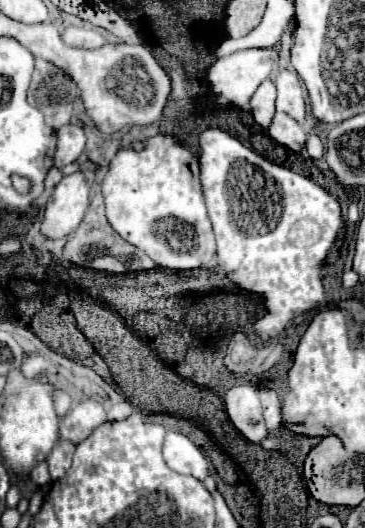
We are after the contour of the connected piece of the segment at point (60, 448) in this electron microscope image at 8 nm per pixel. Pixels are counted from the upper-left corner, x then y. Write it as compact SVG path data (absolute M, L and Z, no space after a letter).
M58 442L54 446L54 450L48 456L48 468L50 468L52 480L60 480L66 474L66 470L70 468L70 462L72 462L74 448L76 448L76 444L72 444L72 442Z

